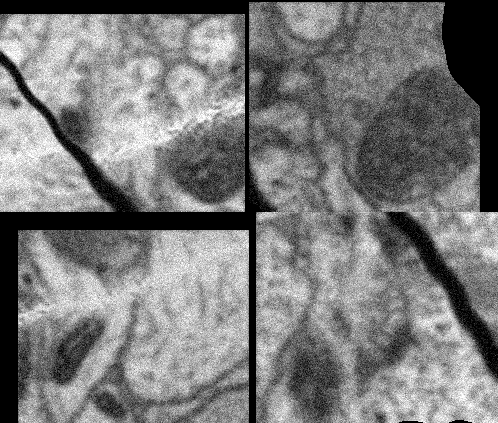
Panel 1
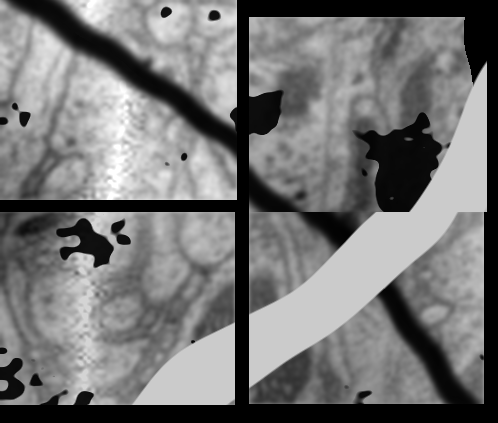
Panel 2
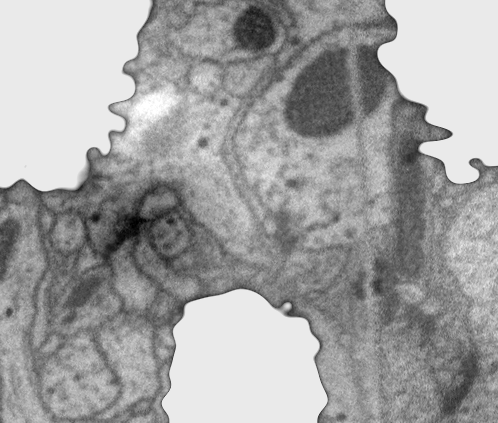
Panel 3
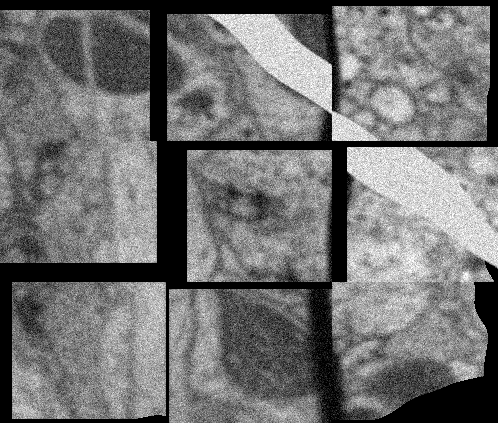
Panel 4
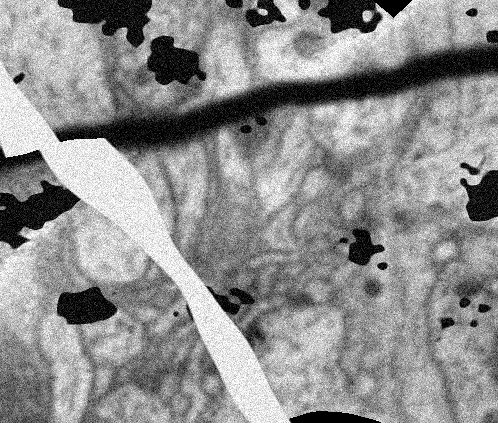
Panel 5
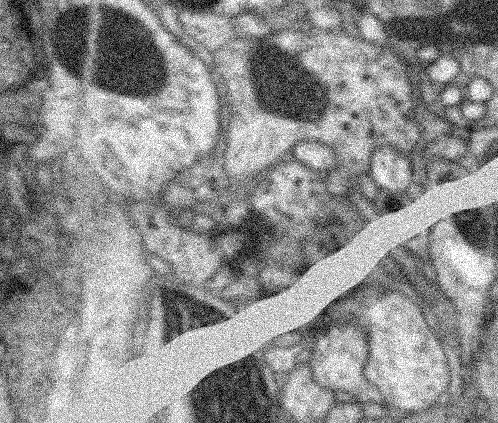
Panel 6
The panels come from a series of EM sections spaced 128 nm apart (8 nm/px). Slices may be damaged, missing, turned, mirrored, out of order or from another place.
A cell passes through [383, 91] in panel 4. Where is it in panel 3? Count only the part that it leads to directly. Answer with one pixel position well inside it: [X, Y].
[69, 234]

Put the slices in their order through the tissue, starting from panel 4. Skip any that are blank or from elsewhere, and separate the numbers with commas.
4, 6, 3, 2, 5, 1

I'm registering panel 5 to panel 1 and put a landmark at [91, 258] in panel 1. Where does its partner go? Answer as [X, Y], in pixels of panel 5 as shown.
[178, 106]

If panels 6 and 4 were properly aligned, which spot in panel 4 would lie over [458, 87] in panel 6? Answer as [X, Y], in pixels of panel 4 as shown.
[455, 40]

